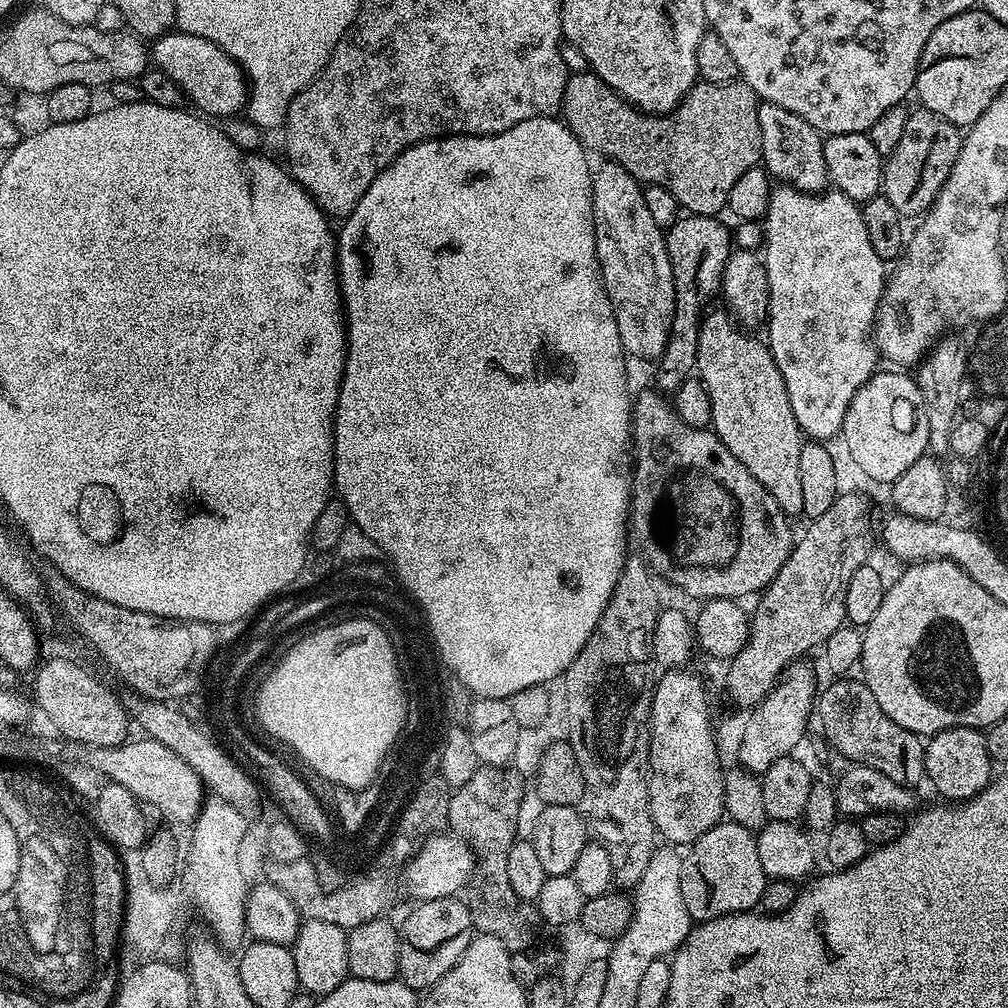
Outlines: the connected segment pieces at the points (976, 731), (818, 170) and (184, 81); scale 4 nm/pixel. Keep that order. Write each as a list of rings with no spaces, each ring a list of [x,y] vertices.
[[[951,728],[936,733],[925,743],[924,746],[924,774],[927,783],[936,787],[936,792],[948,802],[959,802],[969,800],[971,796],[977,796],[983,788],[988,787],[994,779],[994,761],[986,750],[986,738],[984,732],[979,728]]]
[[[761,103],[758,126],[762,130],[762,164],[769,177],[780,179],[800,192],[823,192],[829,187],[824,140],[810,122],[798,118],[798,114],[790,110],[782,110],[782,106]]]
[[[173,30],[165,32],[153,44],[156,45],[151,45],[150,56],[155,67],[162,69],[184,91],[185,97],[197,104],[195,107],[205,117],[232,116],[247,105],[250,85],[244,69],[214,42],[189,32]]]

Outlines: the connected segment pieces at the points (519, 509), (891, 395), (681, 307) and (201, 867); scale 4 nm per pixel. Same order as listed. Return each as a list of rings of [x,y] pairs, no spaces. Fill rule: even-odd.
[[[539,116],[530,118],[526,122],[518,122],[518,126],[510,126],[510,130],[493,136],[441,136],[438,140],[423,140],[421,144],[407,148],[389,168],[382,170],[382,174],[374,178],[374,182],[370,182],[358,206],[354,206],[351,214],[341,223],[344,225],[338,228],[336,263],[342,308],[346,313],[346,355],[344,377],[340,383],[340,397],[336,403],[334,421],[334,488],[339,499],[343,500],[348,507],[351,523],[366,534],[370,534],[370,538],[386,542],[391,567],[400,568],[399,583],[411,585],[412,592],[416,592],[416,596],[420,597],[451,669],[462,677],[464,685],[477,697],[486,699],[507,700],[509,696],[518,694],[518,690],[526,690],[535,684],[544,684],[556,675],[562,675],[563,671],[574,662],[574,658],[578,658],[582,646],[586,646],[590,634],[594,634],[614,594],[614,586],[624,569],[626,559],[624,551],[628,548],[628,540],[630,544],[629,520],[634,467],[632,450],[634,396],[631,391],[628,393],[628,368],[624,365],[626,353],[619,340],[618,323],[615,321],[614,310],[611,309],[610,298],[604,289],[598,254],[595,252],[594,210],[592,209],[594,172],[591,167],[588,169],[587,155],[589,156],[589,153],[584,145],[568,129],[563,119],[550,116]]]
[[[877,370],[854,394],[846,410],[842,441],[848,447],[848,456],[875,482],[880,476],[897,480],[918,458],[928,451],[927,412],[923,406],[919,386],[904,370],[884,372]]]
[[[681,215],[666,232],[673,286],[676,291],[676,309],[673,312],[672,331],[656,365],[655,387],[664,394],[674,394],[682,382],[696,372],[698,334],[704,303],[722,288],[722,277],[728,257],[734,251],[734,236],[716,216]]]
[[[208,798],[203,802],[200,815],[191,825],[192,845],[188,848],[188,865],[182,868],[182,880],[191,903],[211,917],[213,934],[221,945],[243,945],[246,940],[246,902],[250,880],[244,877],[244,864],[240,861],[240,847],[248,832],[248,819],[231,800]]]

